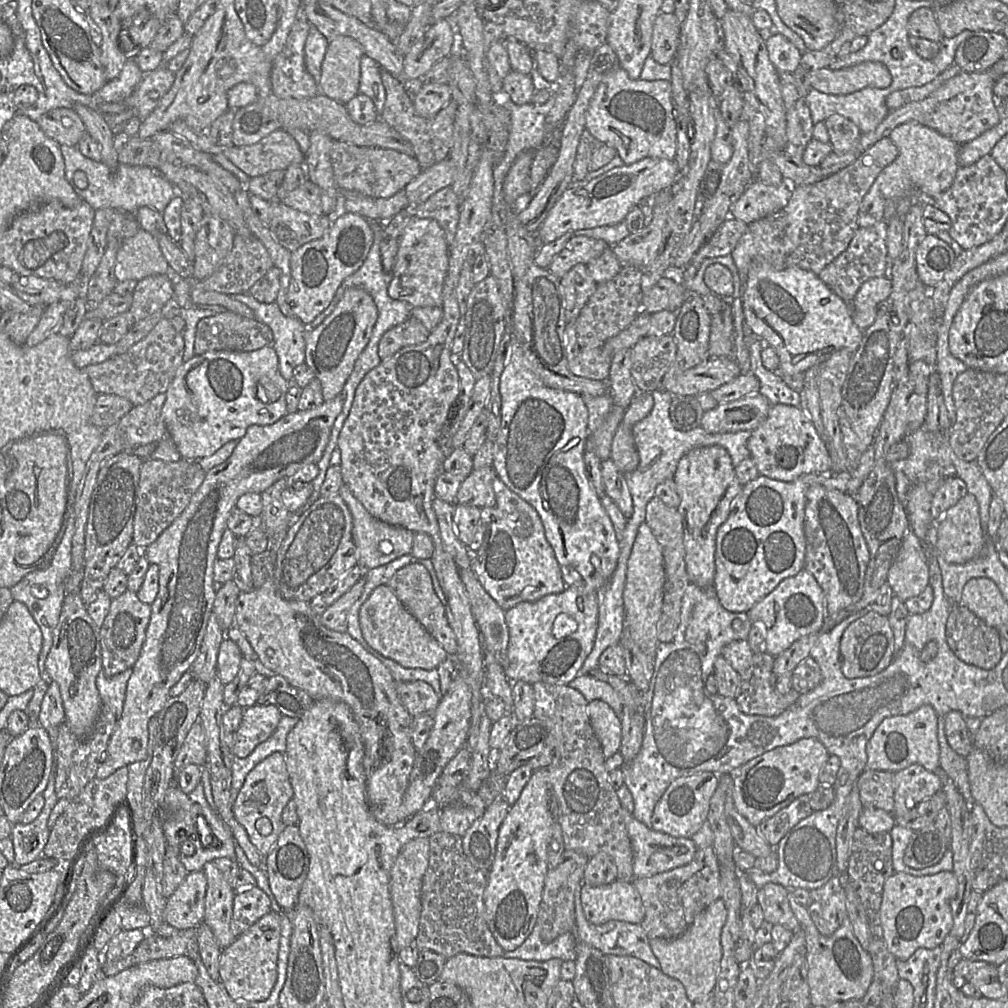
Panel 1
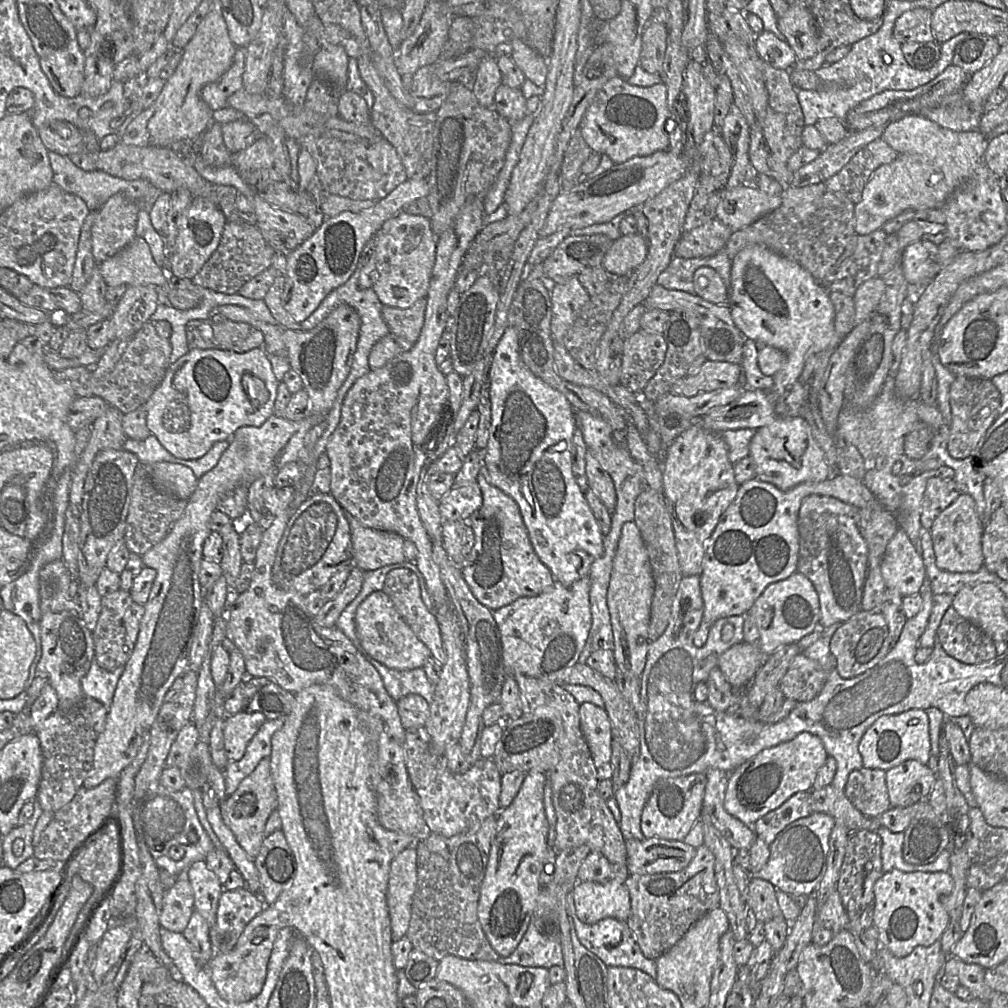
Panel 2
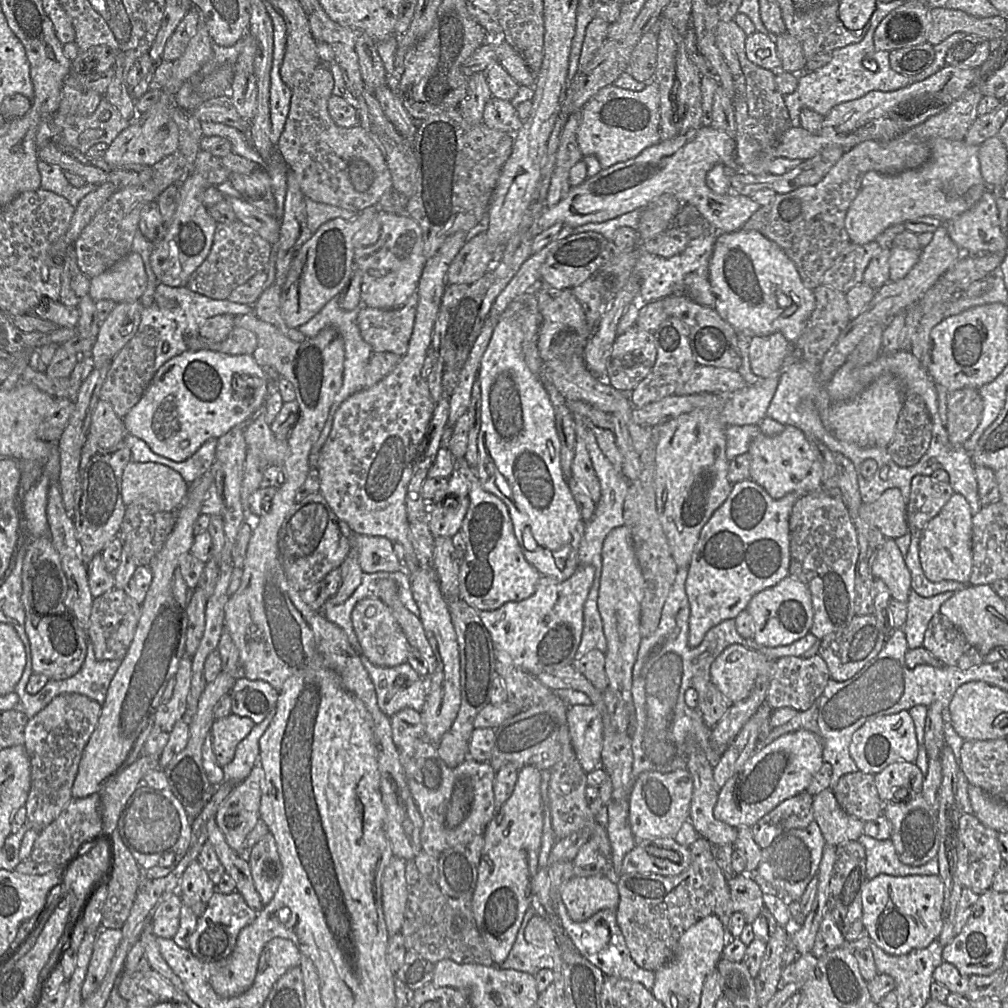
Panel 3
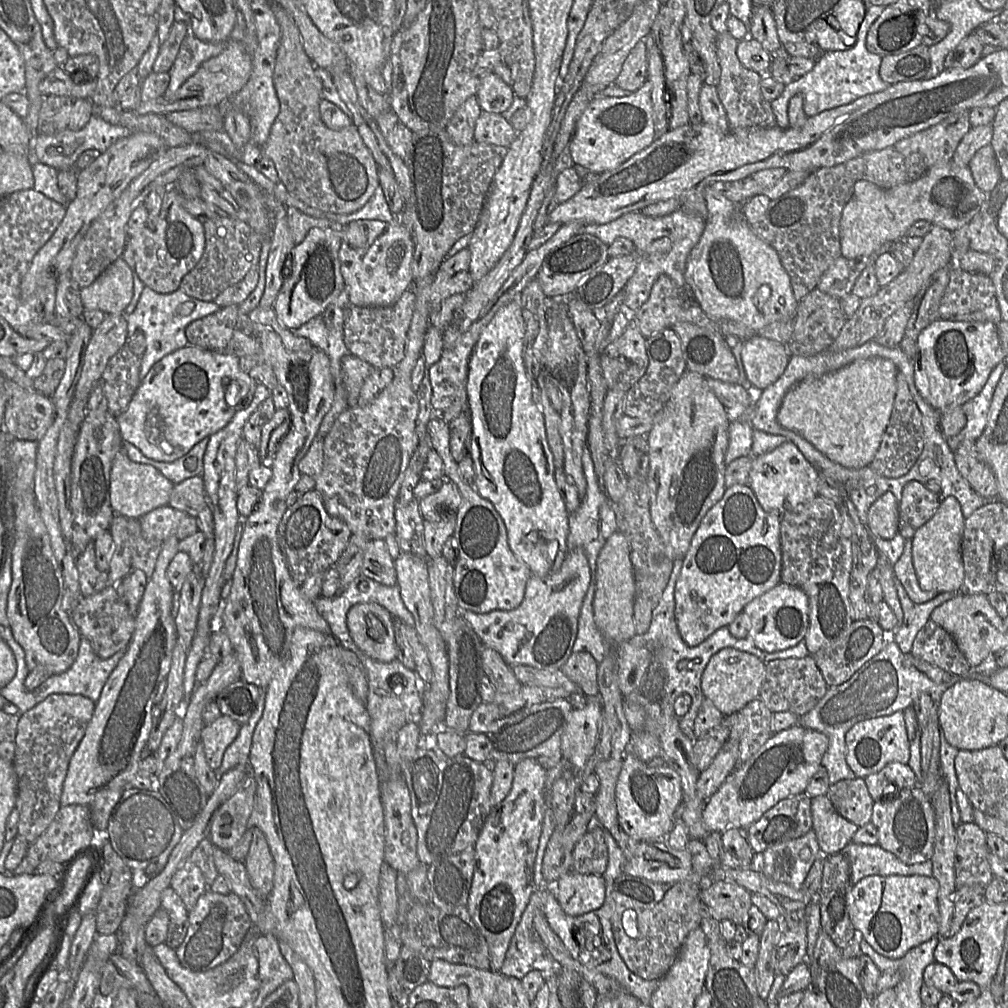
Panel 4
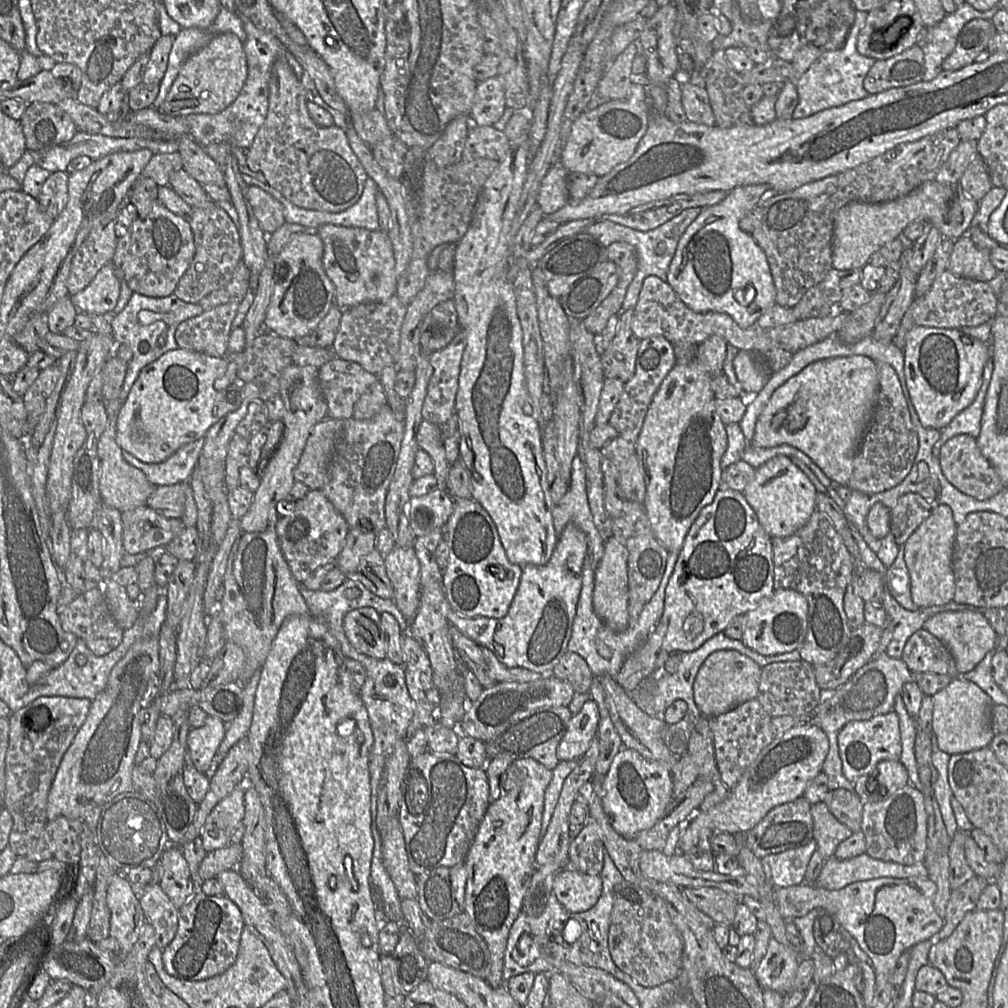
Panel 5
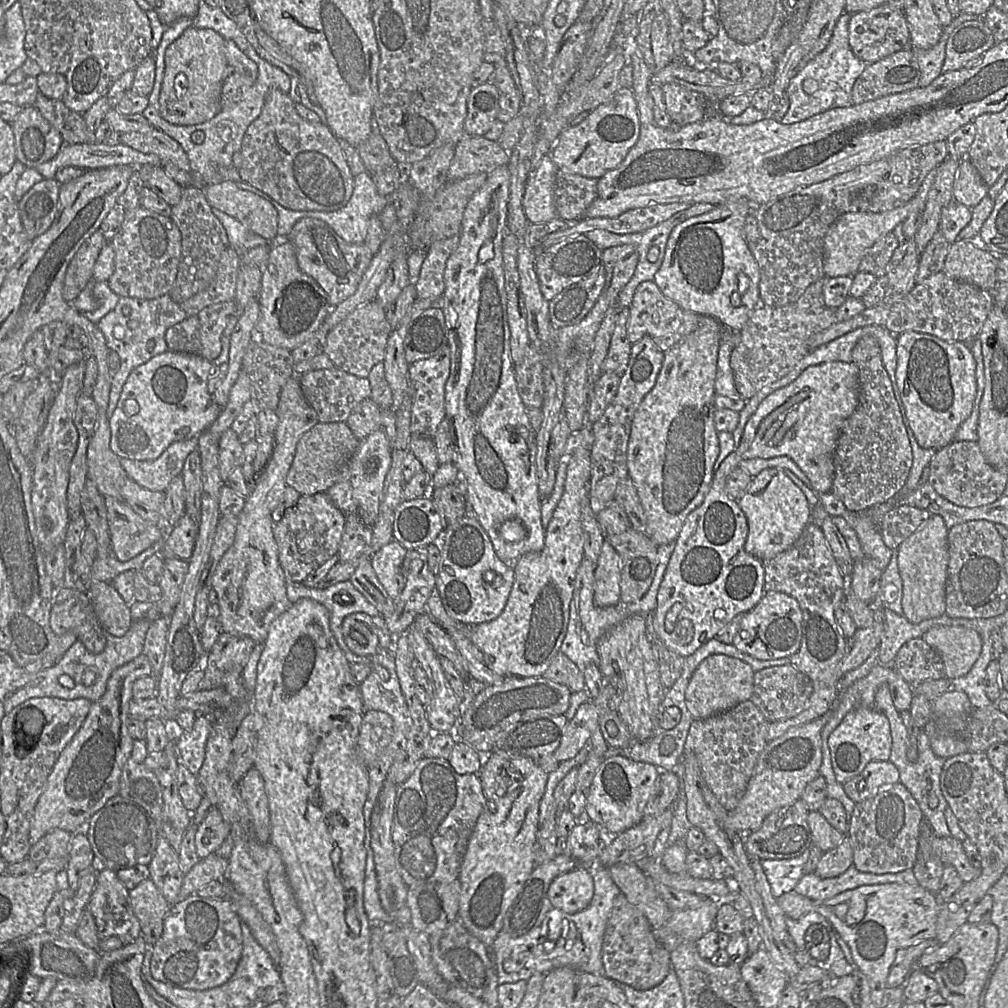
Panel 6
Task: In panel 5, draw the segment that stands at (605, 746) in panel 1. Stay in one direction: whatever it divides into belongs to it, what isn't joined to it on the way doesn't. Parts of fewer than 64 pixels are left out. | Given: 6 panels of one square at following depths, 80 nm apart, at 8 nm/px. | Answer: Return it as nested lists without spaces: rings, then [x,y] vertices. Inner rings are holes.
[[[591,698],[572,716],[558,748],[559,761],[579,760],[590,748],[597,734],[600,712]]]

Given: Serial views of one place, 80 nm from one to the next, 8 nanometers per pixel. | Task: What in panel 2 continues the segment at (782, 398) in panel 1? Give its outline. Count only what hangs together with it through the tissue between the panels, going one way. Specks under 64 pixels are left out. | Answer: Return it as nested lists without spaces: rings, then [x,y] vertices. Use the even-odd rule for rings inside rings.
[[[752,339],[743,342],[743,356],[740,363],[742,384],[752,389],[773,392],[773,376],[764,375],[758,366],[758,346]]]

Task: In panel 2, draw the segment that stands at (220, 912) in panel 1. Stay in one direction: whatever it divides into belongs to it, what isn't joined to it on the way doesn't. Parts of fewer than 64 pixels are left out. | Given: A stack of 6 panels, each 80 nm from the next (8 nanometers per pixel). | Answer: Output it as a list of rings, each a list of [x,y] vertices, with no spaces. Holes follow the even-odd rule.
[[[204,861],[193,863],[187,870],[194,893],[194,908],[205,919],[209,926],[216,920],[219,898],[224,891],[217,875],[211,871]]]

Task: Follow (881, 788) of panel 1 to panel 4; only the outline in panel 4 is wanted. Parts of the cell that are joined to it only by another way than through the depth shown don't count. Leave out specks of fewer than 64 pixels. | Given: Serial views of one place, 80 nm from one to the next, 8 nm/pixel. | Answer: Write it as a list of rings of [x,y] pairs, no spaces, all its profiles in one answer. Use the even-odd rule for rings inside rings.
[[[864,778],[840,780],[829,787],[827,796],[836,811],[859,828],[870,823],[875,801]]]

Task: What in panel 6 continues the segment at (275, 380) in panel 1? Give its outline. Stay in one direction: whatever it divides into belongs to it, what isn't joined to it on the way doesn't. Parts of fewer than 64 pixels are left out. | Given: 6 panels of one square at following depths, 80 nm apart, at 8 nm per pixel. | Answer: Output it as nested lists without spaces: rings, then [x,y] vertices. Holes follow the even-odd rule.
[[[172,351],[156,355],[135,368],[108,418],[111,450],[120,459],[155,460],[173,442],[197,437],[207,430],[222,410],[207,388],[216,368],[206,358]]]

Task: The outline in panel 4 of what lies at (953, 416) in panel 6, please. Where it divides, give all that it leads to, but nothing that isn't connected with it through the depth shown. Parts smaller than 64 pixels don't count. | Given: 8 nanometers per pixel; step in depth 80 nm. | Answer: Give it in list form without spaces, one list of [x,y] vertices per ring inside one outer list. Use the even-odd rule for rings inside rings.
[[[937,319],[921,331],[917,346],[918,354],[913,360],[915,386],[940,414],[977,395],[993,368],[1006,357],[997,324],[991,321]]]

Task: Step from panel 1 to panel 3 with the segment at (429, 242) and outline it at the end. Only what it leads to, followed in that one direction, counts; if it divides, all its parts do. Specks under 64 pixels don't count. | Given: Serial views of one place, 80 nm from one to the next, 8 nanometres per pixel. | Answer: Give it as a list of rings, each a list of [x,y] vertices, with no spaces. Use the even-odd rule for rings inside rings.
[[[378,213],[357,232],[354,240],[354,271],[362,272],[362,306],[381,309],[403,306],[417,292],[426,262],[419,225],[406,214]]]

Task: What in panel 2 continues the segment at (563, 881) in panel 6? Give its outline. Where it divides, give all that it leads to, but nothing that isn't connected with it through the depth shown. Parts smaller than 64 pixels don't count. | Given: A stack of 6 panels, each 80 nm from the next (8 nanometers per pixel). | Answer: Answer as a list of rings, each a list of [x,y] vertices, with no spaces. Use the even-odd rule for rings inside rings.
[[[614,878],[605,882],[578,881],[570,895],[577,918],[585,924],[605,918],[626,922],[631,913],[629,891]]]

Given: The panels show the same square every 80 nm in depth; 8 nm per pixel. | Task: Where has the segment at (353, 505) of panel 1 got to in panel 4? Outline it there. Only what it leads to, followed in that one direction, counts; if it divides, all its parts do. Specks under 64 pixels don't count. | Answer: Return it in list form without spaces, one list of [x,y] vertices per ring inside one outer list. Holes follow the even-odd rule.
[[[372,539],[366,544],[361,564],[361,575],[380,584],[396,584],[394,559],[389,554],[384,539]]]

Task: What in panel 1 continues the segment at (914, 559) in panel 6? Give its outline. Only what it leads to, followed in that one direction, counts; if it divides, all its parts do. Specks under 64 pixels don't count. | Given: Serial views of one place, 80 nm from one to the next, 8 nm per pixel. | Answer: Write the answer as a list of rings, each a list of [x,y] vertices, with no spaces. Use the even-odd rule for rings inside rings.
[[[967,493],[934,524],[937,550],[947,563],[964,564],[977,557],[984,545],[979,504]]]

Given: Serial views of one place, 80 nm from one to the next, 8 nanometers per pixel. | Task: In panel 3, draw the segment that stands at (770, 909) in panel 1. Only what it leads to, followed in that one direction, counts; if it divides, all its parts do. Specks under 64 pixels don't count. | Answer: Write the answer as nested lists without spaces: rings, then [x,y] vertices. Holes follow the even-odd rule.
[[[746,870],[728,878],[728,887],[734,912],[744,916],[746,924],[751,924],[759,913],[765,909],[761,886]]]

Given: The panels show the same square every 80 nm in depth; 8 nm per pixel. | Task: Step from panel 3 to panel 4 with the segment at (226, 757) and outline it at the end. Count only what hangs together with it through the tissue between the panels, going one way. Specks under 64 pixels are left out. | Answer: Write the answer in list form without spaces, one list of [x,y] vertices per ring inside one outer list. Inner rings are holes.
[[[221,715],[214,722],[205,725],[201,732],[203,747],[208,765],[217,770],[228,746],[237,737],[241,724],[229,716]]]

